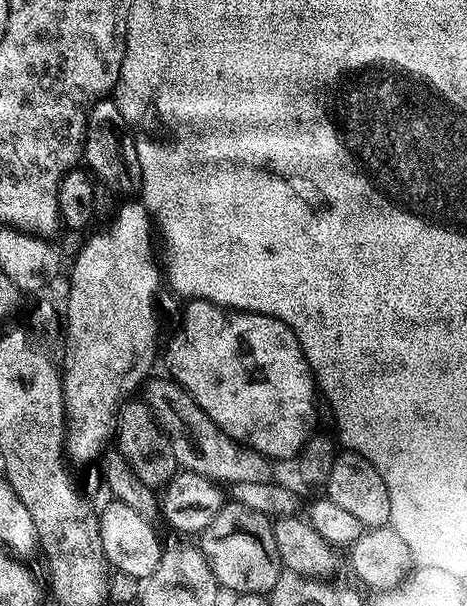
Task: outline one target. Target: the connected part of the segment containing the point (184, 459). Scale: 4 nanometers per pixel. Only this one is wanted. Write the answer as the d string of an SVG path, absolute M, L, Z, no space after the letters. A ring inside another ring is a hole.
M171 378L147 380L143 388L143 398L156 422L164 431L168 443L174 449L177 468L194 473L202 473L202 477L215 479L221 485L231 485L242 481L273 482L273 460L267 455L258 453L253 447L241 446L235 439L231 439L225 431L192 399L191 393L184 390L179 383ZM148 387L148 388L147 388ZM145 390L145 391L144 391Z

